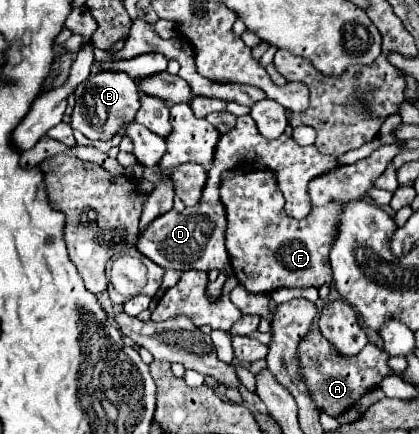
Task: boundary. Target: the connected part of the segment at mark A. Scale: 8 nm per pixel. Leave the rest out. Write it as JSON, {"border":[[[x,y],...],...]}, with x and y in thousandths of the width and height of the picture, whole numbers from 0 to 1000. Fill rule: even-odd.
{"border":[[[742,758],[714,790],[714,859],[723,864],[761,952],[780,952],[790,961],[828,952],[871,906],[905,896],[924,864],[957,864],[924,841],[924,827],[928,818],[895,790],[876,790],[852,818],[823,823],[766,772],[761,758]]]}

